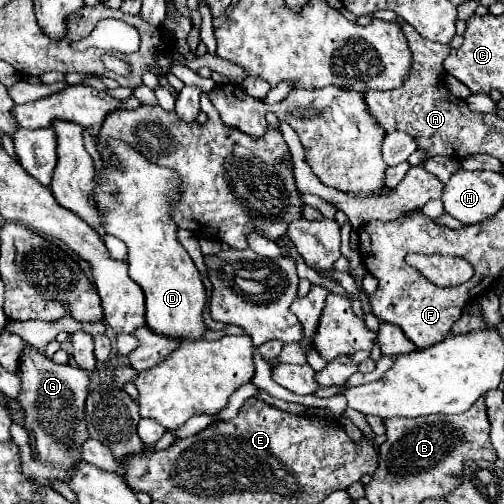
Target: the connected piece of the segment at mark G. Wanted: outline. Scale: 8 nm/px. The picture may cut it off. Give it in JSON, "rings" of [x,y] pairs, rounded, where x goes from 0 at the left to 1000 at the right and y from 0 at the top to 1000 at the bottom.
{"rings":[[[48,677],[56,696],[40,704],[40,756],[44,772],[32,792],[40,792],[40,812],[48,815],[48,839],[24,839],[20,863],[40,891],[40,915],[48,946],[63,950],[75,966],[103,966],[103,954],[123,954],[143,919],[167,919],[151,879],[159,871],[179,871],[175,835],[167,831],[167,800],[179,780],[179,748],[167,732],[147,724],[107,720],[87,692],[67,688]]]}

